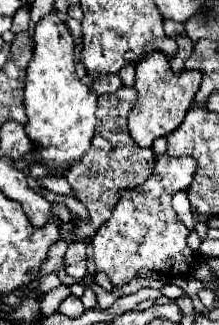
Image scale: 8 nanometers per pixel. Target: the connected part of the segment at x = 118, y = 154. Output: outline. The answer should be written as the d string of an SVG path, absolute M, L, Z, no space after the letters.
M119 87L115 93L99 97L97 129L91 141L91 149L65 173L77 199L83 201L83 205L89 209L91 215L89 223L83 219L75 223L73 241L85 241L87 237L93 237L95 231L101 227L101 223L105 223L113 213L117 199L121 199L121 191L129 191L145 183L145 179L149 179L149 175L153 173L153 165L157 161L153 149L137 147L127 129L127 115L135 101L137 101L137 91L133 91L133 87Z

